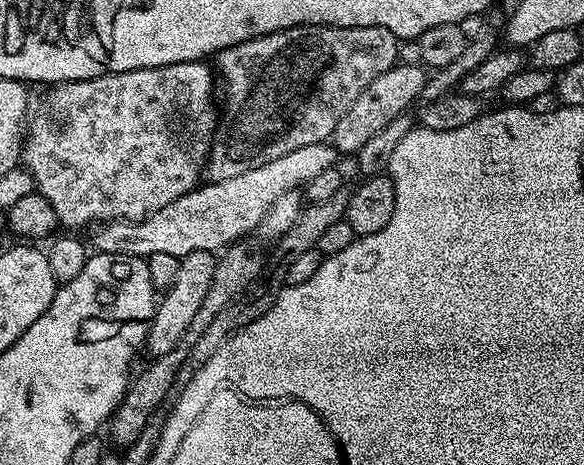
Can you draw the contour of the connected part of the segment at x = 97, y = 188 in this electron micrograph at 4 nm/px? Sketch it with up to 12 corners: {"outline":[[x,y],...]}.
{"outline":[[207,61],[53,85],[23,169],[60,226],[195,190]]}

